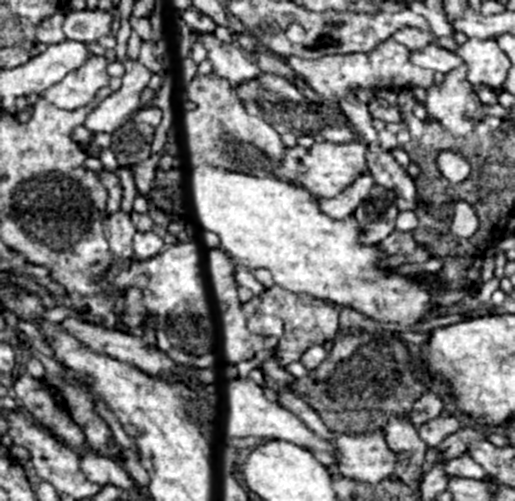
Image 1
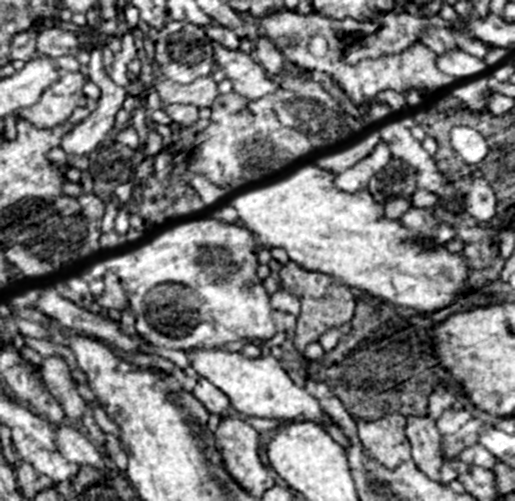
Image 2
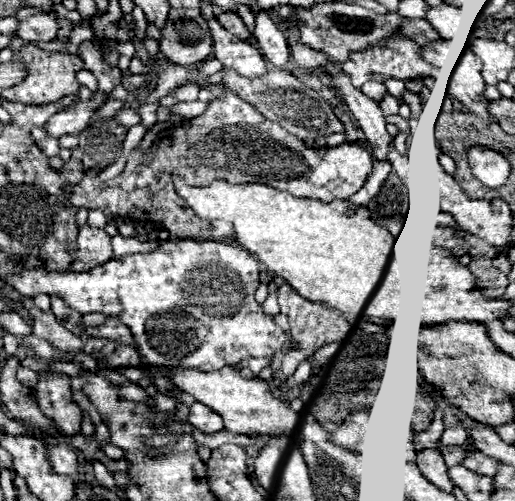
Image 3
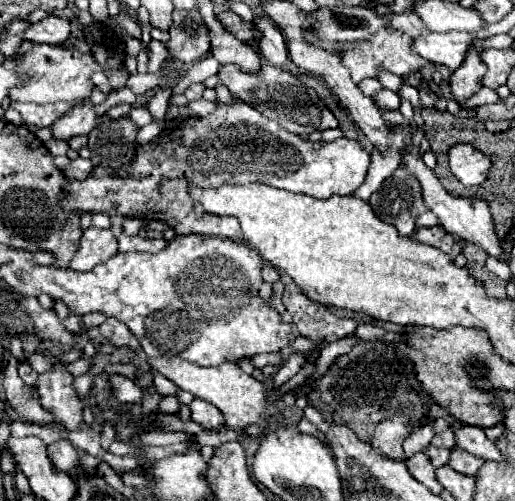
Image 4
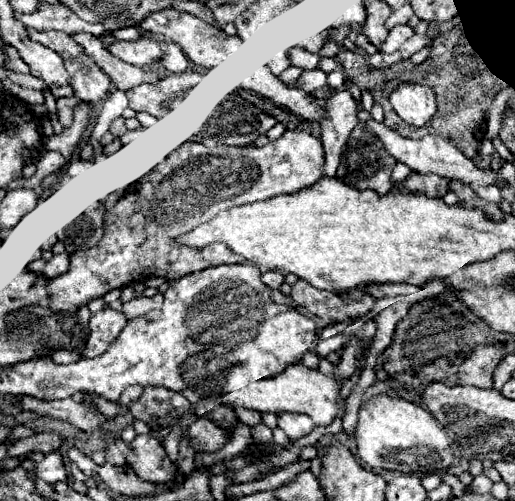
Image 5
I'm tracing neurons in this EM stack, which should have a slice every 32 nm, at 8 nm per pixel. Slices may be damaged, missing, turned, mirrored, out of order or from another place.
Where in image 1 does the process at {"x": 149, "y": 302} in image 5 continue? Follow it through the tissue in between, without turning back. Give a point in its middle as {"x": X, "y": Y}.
{"x": 148, "y": 245}

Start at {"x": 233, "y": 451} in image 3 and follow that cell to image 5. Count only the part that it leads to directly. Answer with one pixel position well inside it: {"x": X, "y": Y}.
{"x": 354, "y": 494}

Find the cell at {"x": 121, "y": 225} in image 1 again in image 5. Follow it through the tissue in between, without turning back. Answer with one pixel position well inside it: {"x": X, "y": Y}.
{"x": 105, "y": 325}

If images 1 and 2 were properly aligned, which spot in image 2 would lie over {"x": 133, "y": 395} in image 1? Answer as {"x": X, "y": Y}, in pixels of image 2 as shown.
{"x": 111, "y": 375}

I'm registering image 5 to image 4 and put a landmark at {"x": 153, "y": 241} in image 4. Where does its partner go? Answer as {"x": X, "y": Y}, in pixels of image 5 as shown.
{"x": 153, "y": 297}

